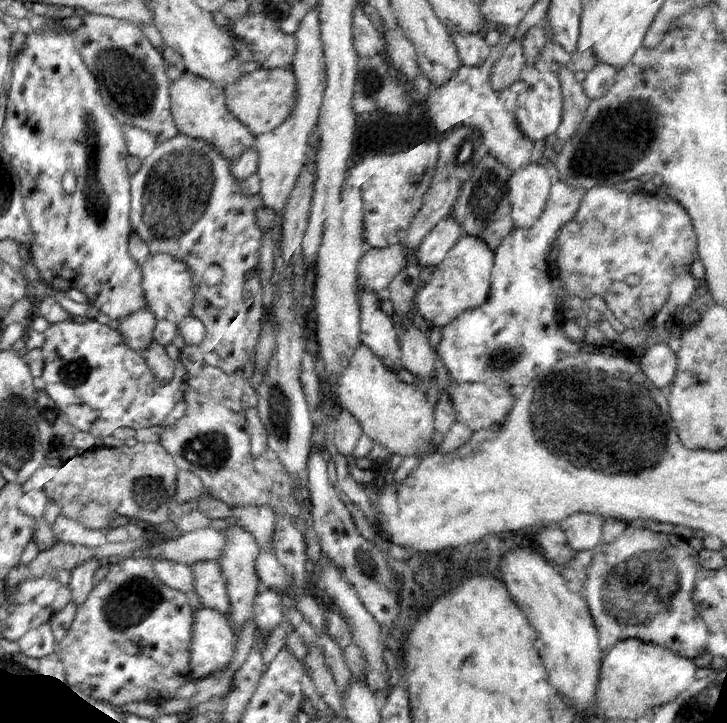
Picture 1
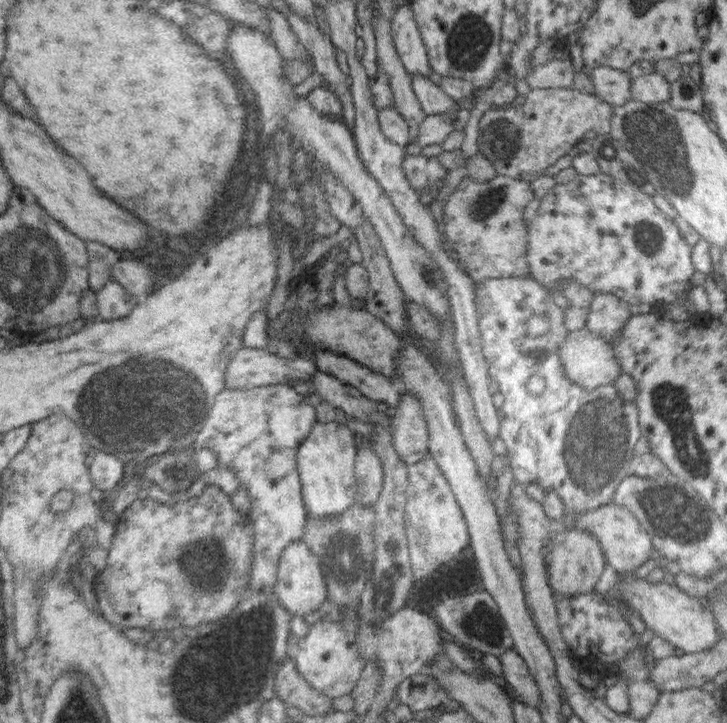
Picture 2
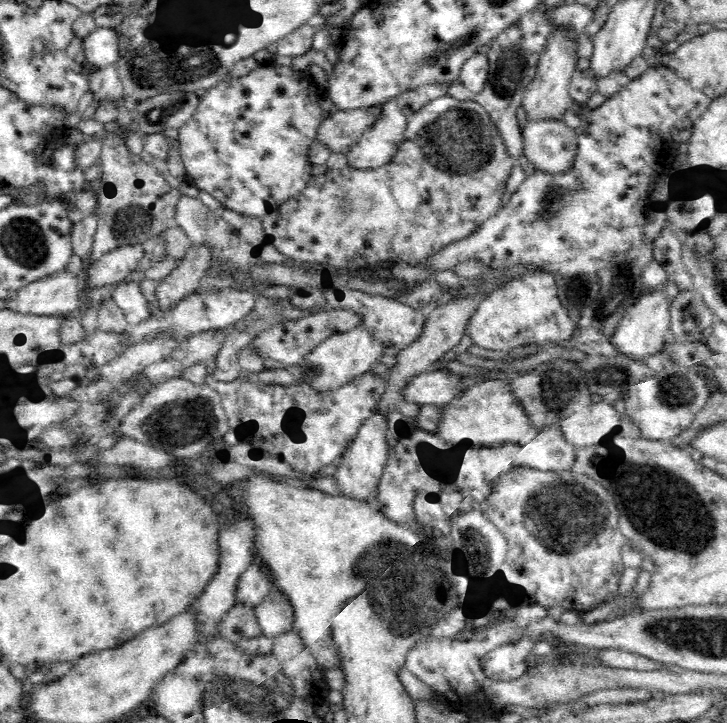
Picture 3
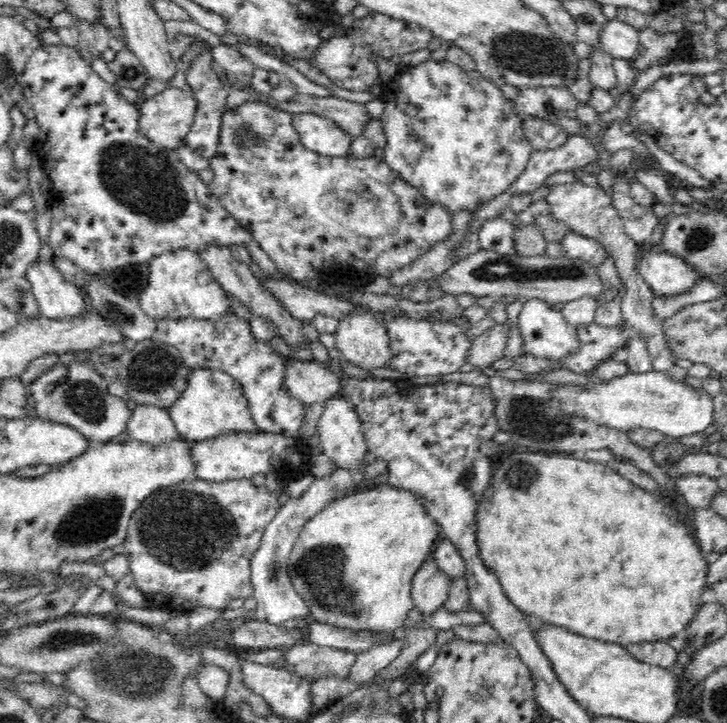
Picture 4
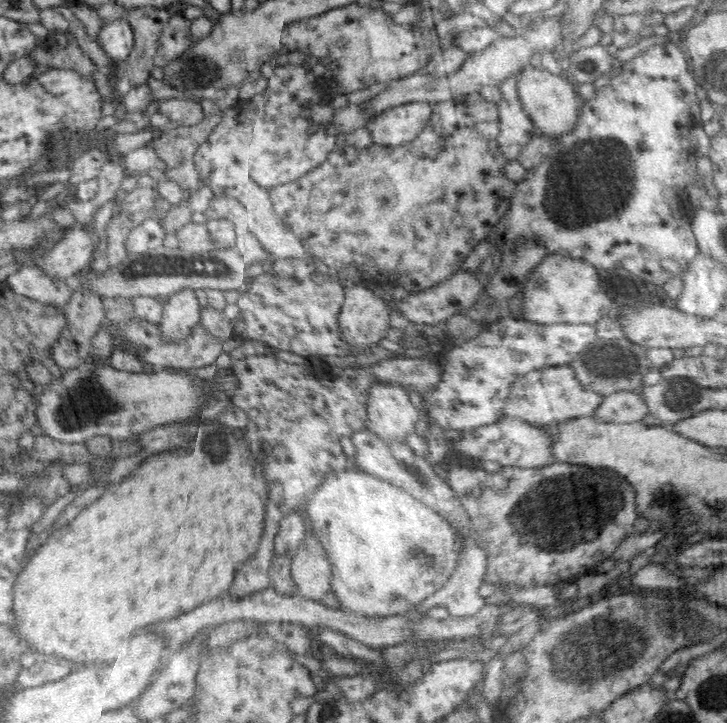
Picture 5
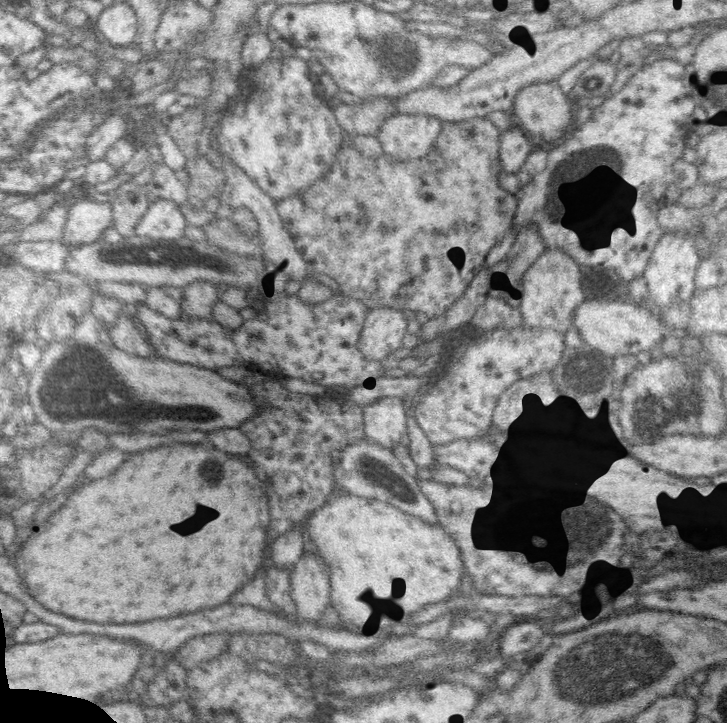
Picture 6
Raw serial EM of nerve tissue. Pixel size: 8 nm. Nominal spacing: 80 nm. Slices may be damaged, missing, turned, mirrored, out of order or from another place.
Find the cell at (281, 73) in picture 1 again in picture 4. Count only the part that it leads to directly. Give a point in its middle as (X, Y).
(162, 121)

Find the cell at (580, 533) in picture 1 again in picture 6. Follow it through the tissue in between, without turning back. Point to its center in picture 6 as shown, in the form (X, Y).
(310, 585)

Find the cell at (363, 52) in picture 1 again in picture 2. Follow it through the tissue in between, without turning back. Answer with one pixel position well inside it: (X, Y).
(516, 674)

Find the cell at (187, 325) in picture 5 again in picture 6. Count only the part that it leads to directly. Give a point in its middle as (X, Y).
(198, 300)

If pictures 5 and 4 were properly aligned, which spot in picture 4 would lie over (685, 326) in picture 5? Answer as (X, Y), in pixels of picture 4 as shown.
(75, 326)

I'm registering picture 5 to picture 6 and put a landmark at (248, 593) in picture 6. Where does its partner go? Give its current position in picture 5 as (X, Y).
(255, 575)

